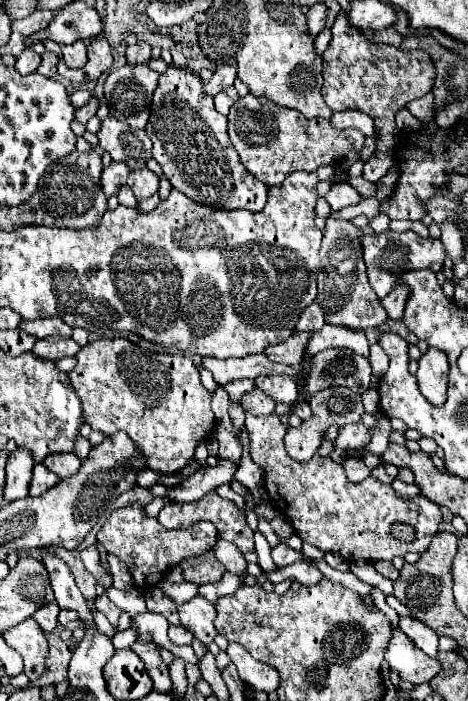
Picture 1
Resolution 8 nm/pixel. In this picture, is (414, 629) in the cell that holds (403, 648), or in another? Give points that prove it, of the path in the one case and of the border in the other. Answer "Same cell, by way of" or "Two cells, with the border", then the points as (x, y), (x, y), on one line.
Two cells, with the border (400, 628), (424, 654), (432, 658), (437, 657)

